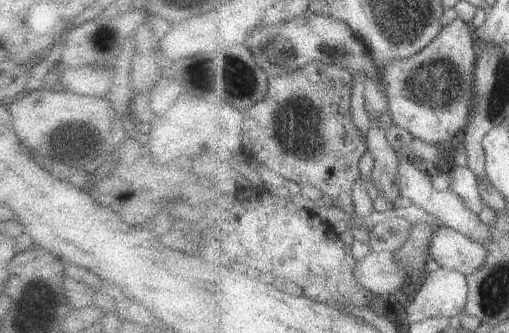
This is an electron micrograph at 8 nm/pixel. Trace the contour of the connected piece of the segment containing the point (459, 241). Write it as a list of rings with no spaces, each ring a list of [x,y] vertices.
[[[442,225],[435,234],[430,253],[441,268],[457,270],[470,277],[484,267],[491,252],[456,229]]]

